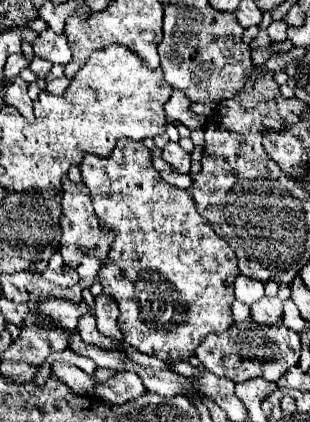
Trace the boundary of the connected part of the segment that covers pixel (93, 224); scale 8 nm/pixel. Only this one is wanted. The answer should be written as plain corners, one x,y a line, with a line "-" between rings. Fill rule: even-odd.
64,176
62,180
62,218
60,218
60,230
62,230
62,240
60,240
60,252
64,256
66,264
78,266
80,258
84,254
90,254
98,260
104,260
104,256
108,254
108,248
114,240
110,230
100,228
98,218
94,214
92,208
92,200
90,200
90,192
84,184
72,184
68,180
68,176

